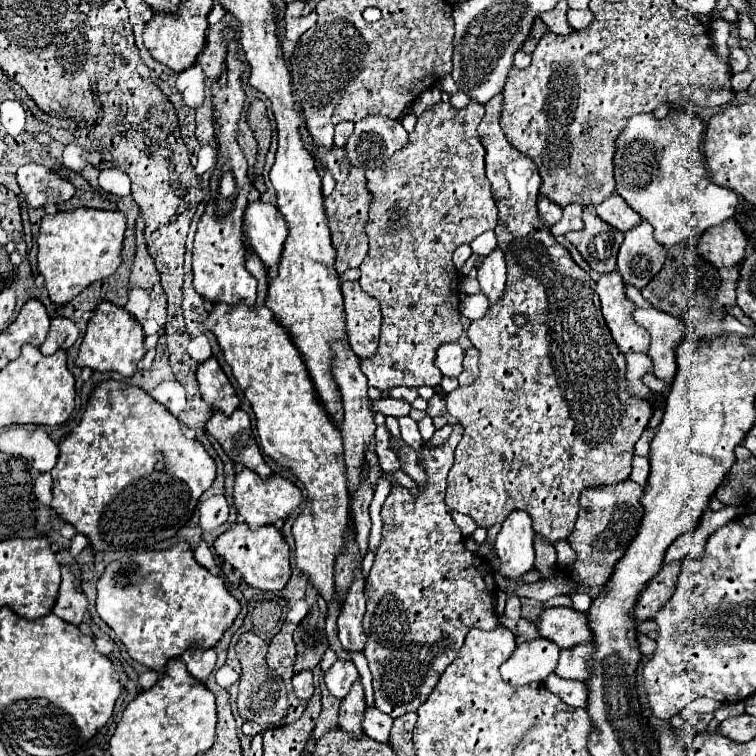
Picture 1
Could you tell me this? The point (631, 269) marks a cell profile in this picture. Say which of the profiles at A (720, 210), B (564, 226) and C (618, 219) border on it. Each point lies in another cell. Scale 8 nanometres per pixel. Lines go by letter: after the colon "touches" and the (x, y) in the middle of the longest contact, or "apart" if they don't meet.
A: touches (653, 233)
B: apart
C: touches (633, 227)

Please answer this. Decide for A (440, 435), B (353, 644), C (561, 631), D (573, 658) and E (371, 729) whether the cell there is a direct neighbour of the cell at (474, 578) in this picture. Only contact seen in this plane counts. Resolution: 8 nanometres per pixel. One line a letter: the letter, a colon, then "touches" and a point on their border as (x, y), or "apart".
A: touches (442, 442)
B: touches (366, 641)
C: apart
D: apart
E: touches (383, 712)

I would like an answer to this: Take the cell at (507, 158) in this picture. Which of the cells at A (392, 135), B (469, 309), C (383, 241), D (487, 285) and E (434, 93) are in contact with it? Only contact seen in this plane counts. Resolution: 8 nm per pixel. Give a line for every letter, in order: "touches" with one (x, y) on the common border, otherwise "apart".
A: apart
B: touches (482, 316)
C: touches (485, 167)
D: touches (505, 275)
E: apart

